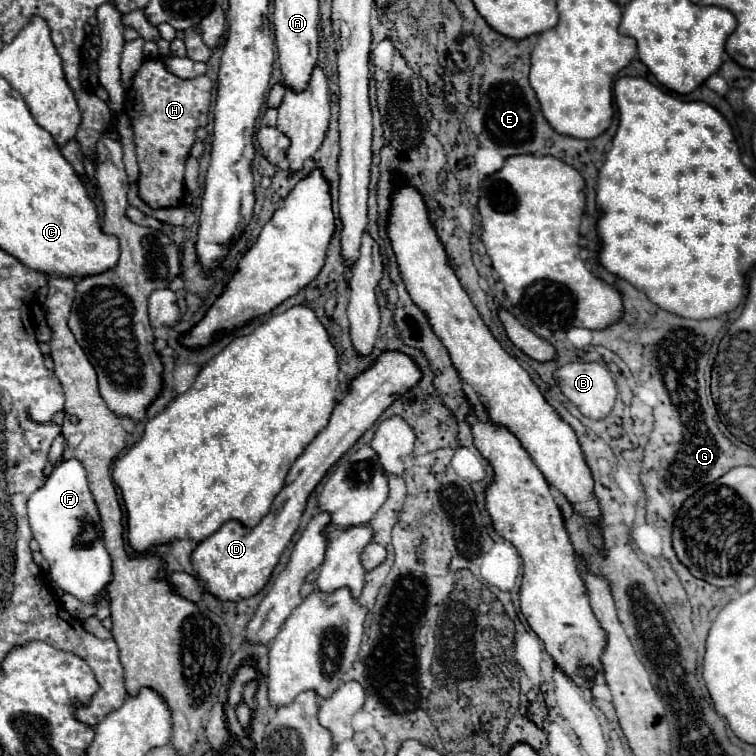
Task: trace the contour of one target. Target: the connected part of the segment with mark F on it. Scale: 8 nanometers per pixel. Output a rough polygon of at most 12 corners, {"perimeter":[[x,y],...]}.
{"perimeter":[[66,460],[28,500],[50,578],[108,598],[112,560],[84,466]]}

